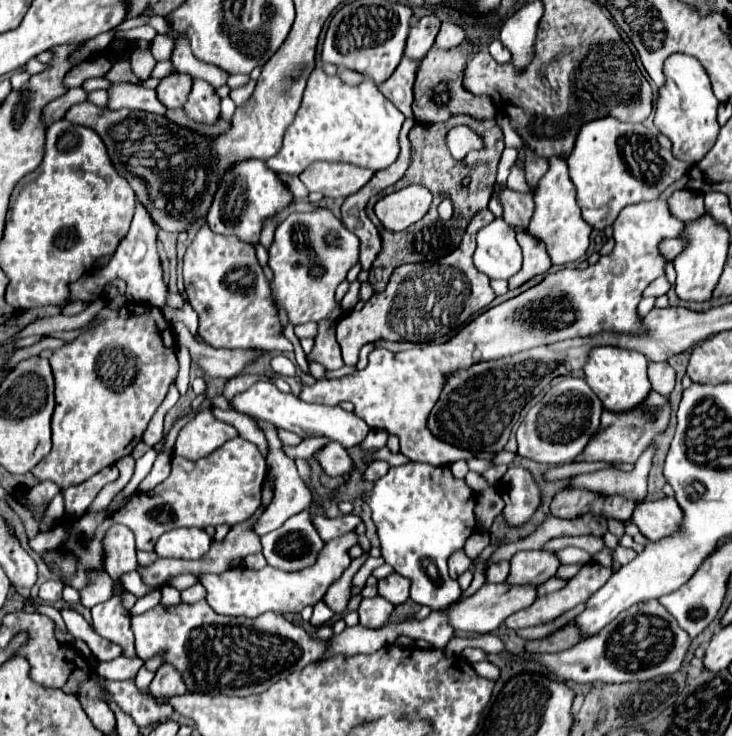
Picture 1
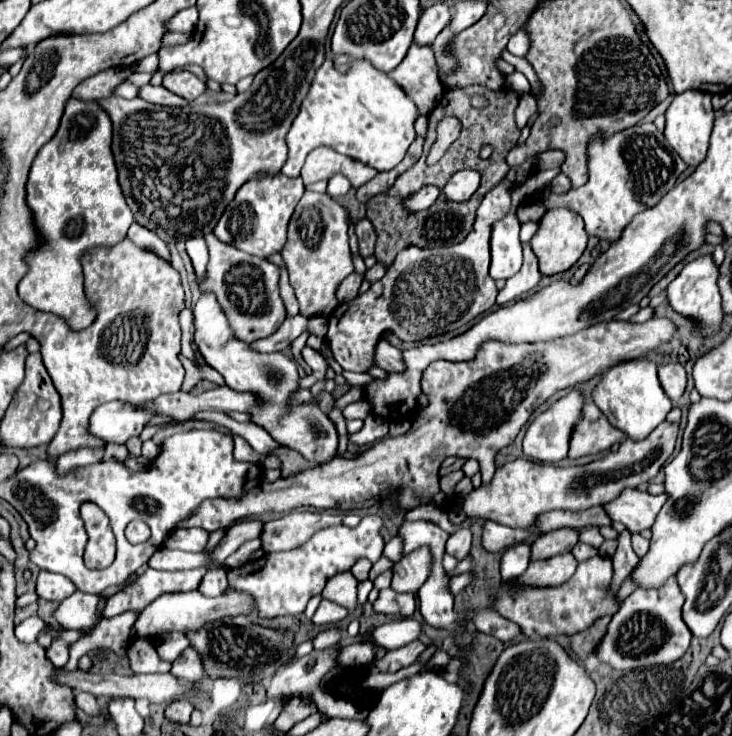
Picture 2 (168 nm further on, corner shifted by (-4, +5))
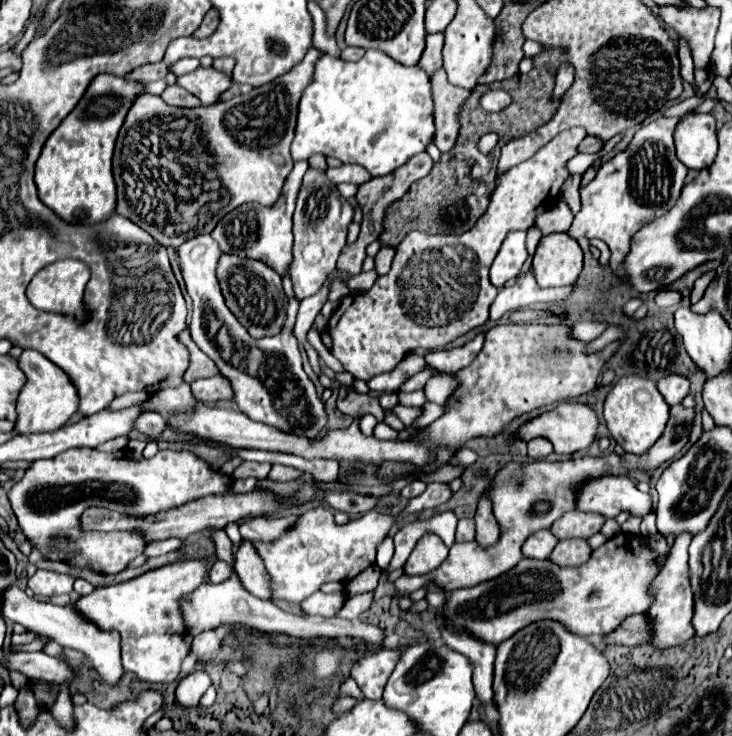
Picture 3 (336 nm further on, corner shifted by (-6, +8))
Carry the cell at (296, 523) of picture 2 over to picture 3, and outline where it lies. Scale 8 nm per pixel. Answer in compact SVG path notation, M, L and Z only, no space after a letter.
M280 516L280 518L250 518L248 522L240 522L240 534L250 542L272 542L280 538L288 530L294 528L298 516Z

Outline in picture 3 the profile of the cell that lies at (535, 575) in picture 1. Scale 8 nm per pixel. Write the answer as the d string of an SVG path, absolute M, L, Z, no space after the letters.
M568 512L564 514L558 522L552 524L552 534L558 540L566 540L566 538L590 538L592 534L600 532L604 524L604 518L600 518L600 514L590 514L590 512Z

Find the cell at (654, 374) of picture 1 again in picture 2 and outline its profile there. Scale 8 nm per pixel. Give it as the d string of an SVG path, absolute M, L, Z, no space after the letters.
M680 363L662 365L662 367L658 367L658 377L660 377L660 385L666 391L666 395L674 403L678 403L678 399L686 391L686 371L684 371L684 367Z

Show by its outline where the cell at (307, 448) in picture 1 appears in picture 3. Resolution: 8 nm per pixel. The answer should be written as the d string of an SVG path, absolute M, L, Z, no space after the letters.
M378 422L376 428L374 428L374 436L376 436L378 440L396 440L396 438L398 438L398 432L392 430L388 424Z

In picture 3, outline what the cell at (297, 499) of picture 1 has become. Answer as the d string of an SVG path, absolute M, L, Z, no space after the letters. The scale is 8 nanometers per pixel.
M196 558L196 560L180 560L174 564L166 564L154 570L148 570L128 582L120 582L116 586L106 586L106 588L96 588L92 594L82 596L76 602L76 608L92 622L98 624L102 630L118 630L122 634L122 666L126 672L136 674L144 682L152 684L170 684L178 678L180 674L180 664L188 656L190 646L184 642L184 618L178 608L180 598L188 592L192 592L196 586L204 582L206 570L208 570L210 560L208 558Z

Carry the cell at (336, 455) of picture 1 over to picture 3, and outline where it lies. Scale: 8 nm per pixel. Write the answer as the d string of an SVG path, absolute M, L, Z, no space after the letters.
M210 234L192 238L178 248L178 254L186 290L192 298L194 308L190 322L192 340L218 366L220 374L230 380L238 408L248 418L274 426L286 434L306 436L308 440L320 438L326 432L328 414L324 402L316 394L314 384L302 370L302 358L296 346L296 338L292 338L292 322L296 318L298 300L288 298L288 318L280 334L256 340L224 304L216 280L216 264L222 252L214 238Z

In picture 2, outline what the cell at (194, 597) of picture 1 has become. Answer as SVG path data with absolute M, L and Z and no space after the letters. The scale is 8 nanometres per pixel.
M210 569L198 587L198 591L202 591L206 597L218 597L224 589L226 589L226 569Z

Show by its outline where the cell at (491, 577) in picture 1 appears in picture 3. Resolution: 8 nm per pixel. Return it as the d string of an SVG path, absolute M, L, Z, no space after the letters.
M538 530L536 534L528 536L528 540L522 546L524 558L536 558L536 560L546 560L550 550L556 546L556 536L550 534L550 530Z

